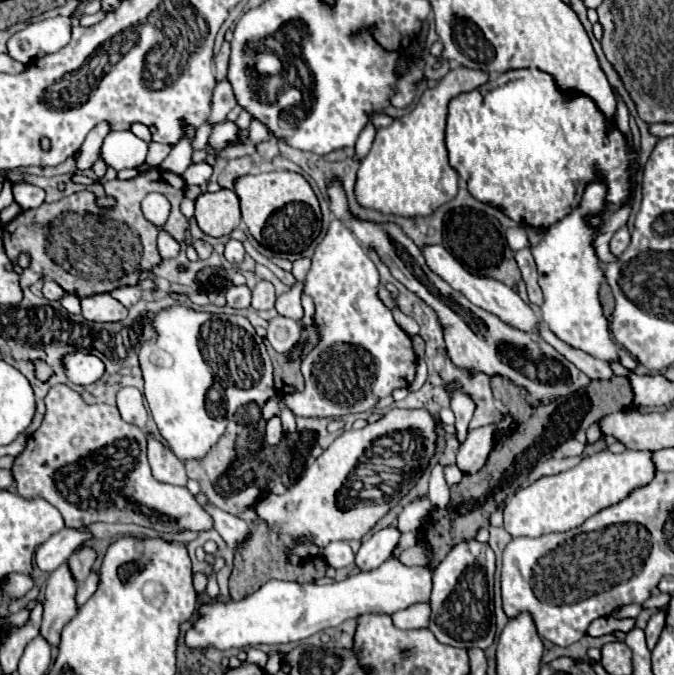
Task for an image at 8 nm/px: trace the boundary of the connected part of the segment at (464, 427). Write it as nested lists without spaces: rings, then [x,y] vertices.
[[[452,381],[452,383],[446,383],[446,393],[450,397],[450,409],[454,411],[456,415],[456,431],[458,431],[458,441],[462,443],[466,439],[466,433],[468,433],[468,423],[476,411],[476,403],[474,399],[464,391],[460,389],[458,381]]]

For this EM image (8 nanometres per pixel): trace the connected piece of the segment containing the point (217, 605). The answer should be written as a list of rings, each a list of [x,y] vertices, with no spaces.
[[[396,555],[388,557],[378,569],[356,573],[330,585],[292,583],[272,579],[240,601],[202,601],[198,617],[186,631],[184,643],[190,649],[246,649],[256,645],[296,643],[328,627],[338,627],[346,619],[366,613],[394,615],[416,603],[426,603],[432,591],[432,571],[428,567],[406,567]]]

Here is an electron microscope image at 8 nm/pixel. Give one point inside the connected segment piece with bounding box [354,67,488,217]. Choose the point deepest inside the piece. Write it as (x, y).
(406, 173)

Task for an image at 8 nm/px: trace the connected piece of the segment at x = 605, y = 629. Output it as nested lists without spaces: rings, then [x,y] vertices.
[[[608,615],[608,617],[594,619],[594,621],[590,623],[590,627],[588,627],[588,635],[600,637],[600,635],[614,633],[614,631],[624,631],[624,633],[628,633],[634,625],[636,625],[636,619],[616,619],[616,617]]]

